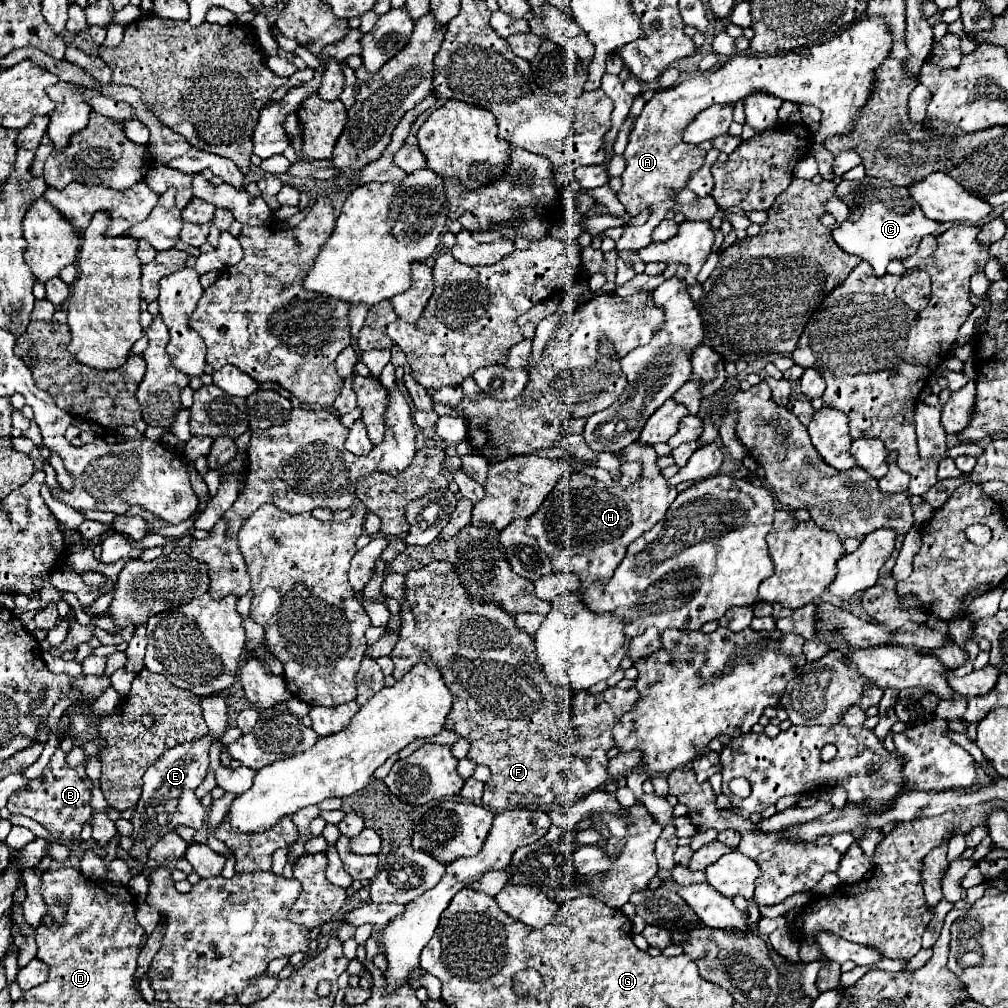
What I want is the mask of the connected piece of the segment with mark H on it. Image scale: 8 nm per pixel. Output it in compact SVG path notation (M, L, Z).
M637 442L629 444L625 450L619 452L619 462L633 462L639 460L641 462L641 476L639 480L635 480L631 486L611 486L607 488L603 482L597 482L595 478L583 474L583 472L573 472L567 476L561 476L555 484L555 488L551 490L551 494L547 496L547 500L539 506L539 510L527 520L527 534L533 536L539 544L539 548L549 554L551 564L553 564L553 572L571 572L575 574L583 588L589 586L591 582L597 580L607 580L613 570L617 568L617 564L621 562L621 558L625 556L627 546L639 538L643 532L651 530L667 512L667 508L671 506L671 502L677 496L677 490L673 486L667 484L667 480L661 476L659 466L655 464L657 454L653 452L651 446L641 446Z

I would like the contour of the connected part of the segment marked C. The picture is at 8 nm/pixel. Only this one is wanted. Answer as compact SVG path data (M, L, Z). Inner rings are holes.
M869 178L863 180L841 180L837 184L835 194L839 198L847 200L847 206L857 206L863 210L859 220L845 220L833 230L833 238L837 246L849 254L861 256L861 260L869 262L875 268L877 276L885 274L885 268L891 260L907 260L917 250L919 242L927 234L935 234L939 224L935 220L925 218L917 202L909 196L907 188L893 186L887 180L881 178Z

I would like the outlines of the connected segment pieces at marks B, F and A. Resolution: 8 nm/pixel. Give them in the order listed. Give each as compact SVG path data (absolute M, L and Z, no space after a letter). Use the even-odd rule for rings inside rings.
M57 748L42 775L33 779L27 787L14 792L7 802L7 808L11 814L23 814L39 822L61 842L75 842L79 840L81 830L93 812L91 788L93 780L85 774L85 768L83 766L67 768L65 752Z
M431 562L429 566L421 568L421 570L411 570L407 574L407 580L405 580L405 588L407 588L407 596L405 596L405 604L401 606L401 632L399 632L399 642L397 646L393 648L393 662L395 662L395 670L393 670L393 676L395 680L401 680L401 676L405 672L411 670L413 664L417 662L429 662L429 664L435 664L441 668L441 674L445 678L445 684L447 688L451 690L453 694L453 708L445 720L445 728L447 730L455 730L461 738L467 738L471 742L471 750L469 750L469 758L477 764L487 764L489 770L491 770L491 780L485 784L485 792L483 792L483 806L489 806L493 810L511 810L513 806L521 806L521 808L529 808L531 804L537 804L537 806L569 806L569 804L575 804L577 800L585 798L589 792L601 788L609 776L607 776L607 750L613 748L613 736L611 736L611 730L615 726L615 722L633 708L633 704L637 702L637 690L635 690L635 682L633 680L621 680L619 684L615 686L609 686L607 690L603 690L601 694L587 694L587 692L573 692L569 688L559 688L559 686L551 686L541 668L537 666L535 662L535 648L533 648L533 638L525 632L521 632L517 626L515 626L515 620L513 616L505 614L497 604L493 602L473 602L467 598L465 594L465 588L461 586L459 582L459 576L453 572L451 564L449 562ZM575 696L579 696L579 706L575 708L573 704L577 702Z
M863 18L857 24L853 24L851 28L843 30L839 36L833 36L831 40L805 48L803 52L789 52L785 56L755 56L755 54L737 54L735 58L727 60L721 68L717 70L709 70L703 72L701 76L693 76L687 78L685 82L655 92L655 96L645 104L641 116L637 118L633 132L629 136L629 144L625 150L625 160L627 160L627 168L621 174L623 180L623 188L617 194L619 202L625 206L625 210L629 212L631 218L639 216L641 212L649 212L649 220L643 226L625 226L623 236L617 242L617 250L639 250L643 246L647 246L651 242L651 232L653 228L665 218L665 212L675 208L675 200L673 194L681 192L683 188L687 188L689 178L703 166L705 162L705 150L701 150L695 144L687 144L683 142L683 132L687 128L687 124L691 124L691 120L703 112L705 108L713 106L713 104L735 104L739 100L745 100L747 96L751 96L753 92L765 92L769 96L777 96L781 100L789 100L795 104L813 104L821 110L821 126L819 130L813 134L815 142L823 142L829 136L835 134L845 134L853 128L853 118L857 116L857 112L863 108L863 104L869 98L871 92L871 84L873 84L873 70L887 58L891 50L891 36L887 26L883 24L881 18Z

